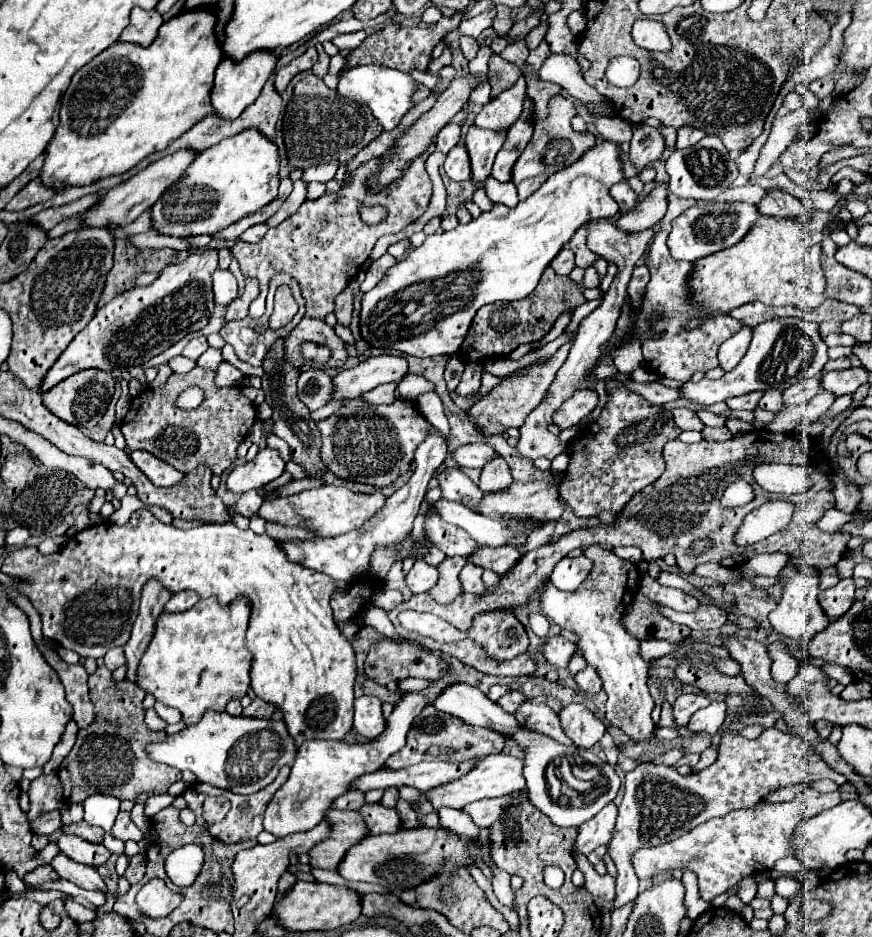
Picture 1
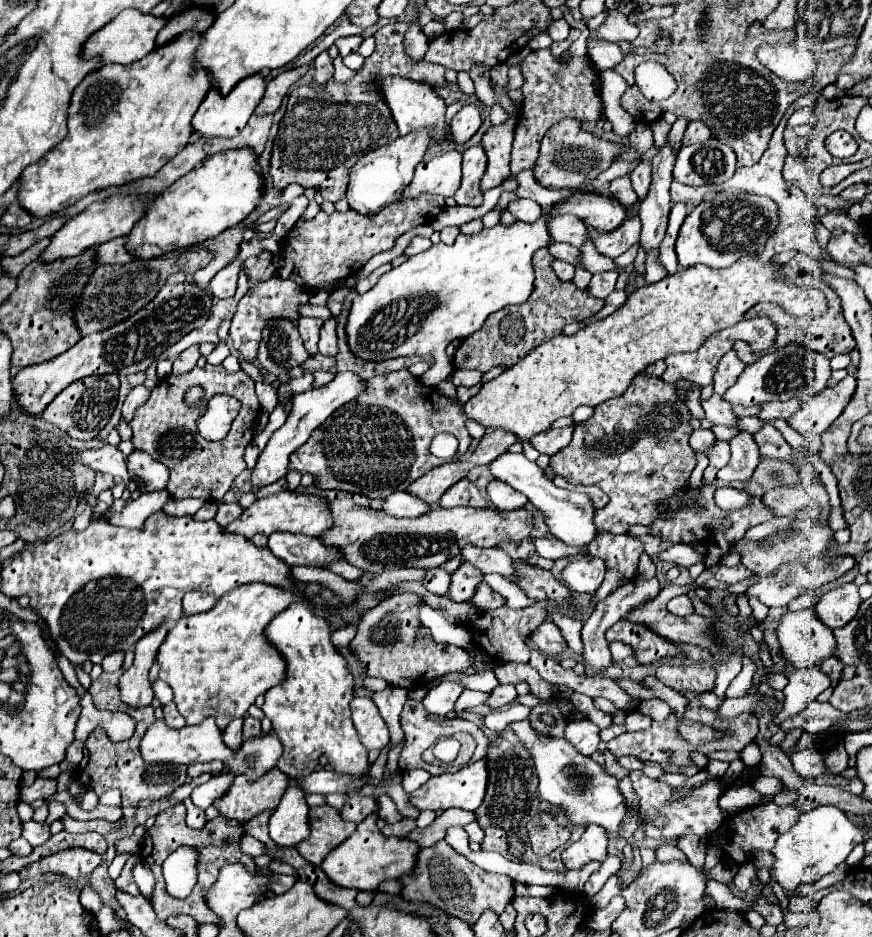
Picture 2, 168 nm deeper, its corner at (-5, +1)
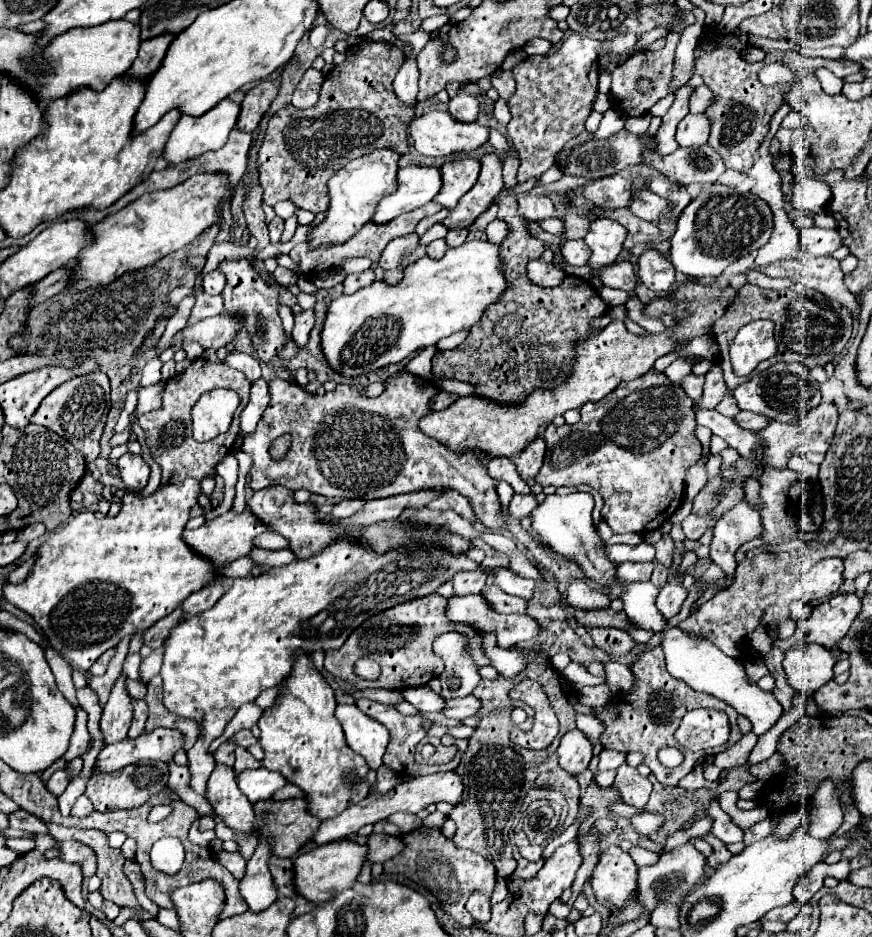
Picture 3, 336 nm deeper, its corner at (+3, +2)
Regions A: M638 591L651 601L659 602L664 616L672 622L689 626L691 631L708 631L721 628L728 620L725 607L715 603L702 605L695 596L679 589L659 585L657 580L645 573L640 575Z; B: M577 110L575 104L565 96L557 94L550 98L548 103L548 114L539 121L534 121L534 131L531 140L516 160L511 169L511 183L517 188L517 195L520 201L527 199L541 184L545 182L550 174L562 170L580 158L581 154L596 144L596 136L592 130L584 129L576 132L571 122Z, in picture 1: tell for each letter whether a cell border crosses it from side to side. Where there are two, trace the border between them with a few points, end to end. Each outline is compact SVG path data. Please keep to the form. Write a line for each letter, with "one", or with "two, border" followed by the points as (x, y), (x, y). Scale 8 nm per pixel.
A: two, border (701, 605), (689, 612), (679, 612), (666, 606), (661, 607)
B: one

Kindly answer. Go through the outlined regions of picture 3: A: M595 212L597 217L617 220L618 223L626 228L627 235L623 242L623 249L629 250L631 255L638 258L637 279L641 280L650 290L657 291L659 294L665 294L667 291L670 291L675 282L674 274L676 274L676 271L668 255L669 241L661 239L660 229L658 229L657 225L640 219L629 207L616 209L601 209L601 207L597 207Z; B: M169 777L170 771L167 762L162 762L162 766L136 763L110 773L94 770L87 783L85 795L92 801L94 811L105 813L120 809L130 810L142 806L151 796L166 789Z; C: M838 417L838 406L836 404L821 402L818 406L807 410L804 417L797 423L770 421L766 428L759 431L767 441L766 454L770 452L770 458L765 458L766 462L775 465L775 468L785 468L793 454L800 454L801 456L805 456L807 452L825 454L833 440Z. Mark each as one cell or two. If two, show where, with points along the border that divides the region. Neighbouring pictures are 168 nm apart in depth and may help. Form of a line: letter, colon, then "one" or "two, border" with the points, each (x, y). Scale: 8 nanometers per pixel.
A: two, border (667, 254), (653, 245), (648, 245), (639, 256)
B: one
C: one

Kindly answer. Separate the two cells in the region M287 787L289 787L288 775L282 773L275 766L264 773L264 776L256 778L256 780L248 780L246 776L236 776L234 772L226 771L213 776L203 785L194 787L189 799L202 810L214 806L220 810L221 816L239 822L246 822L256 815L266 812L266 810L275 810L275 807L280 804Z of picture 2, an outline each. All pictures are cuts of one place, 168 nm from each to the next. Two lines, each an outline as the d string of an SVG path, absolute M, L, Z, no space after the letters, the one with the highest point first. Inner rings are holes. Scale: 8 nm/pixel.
M275 766L256 780L237 775L228 793L218 798L213 806L220 810L223 817L246 822L266 810L275 810L287 787L288 775Z
M223 772L220 775L213 776L203 785L194 787L189 799L192 803L202 810L213 806L218 798L224 797L228 793L232 782L234 782L236 775L234 772Z

